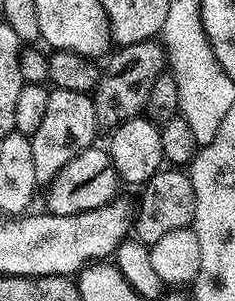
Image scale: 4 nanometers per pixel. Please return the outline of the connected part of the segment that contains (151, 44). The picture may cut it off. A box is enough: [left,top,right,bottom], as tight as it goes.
[91,40,167,131]

